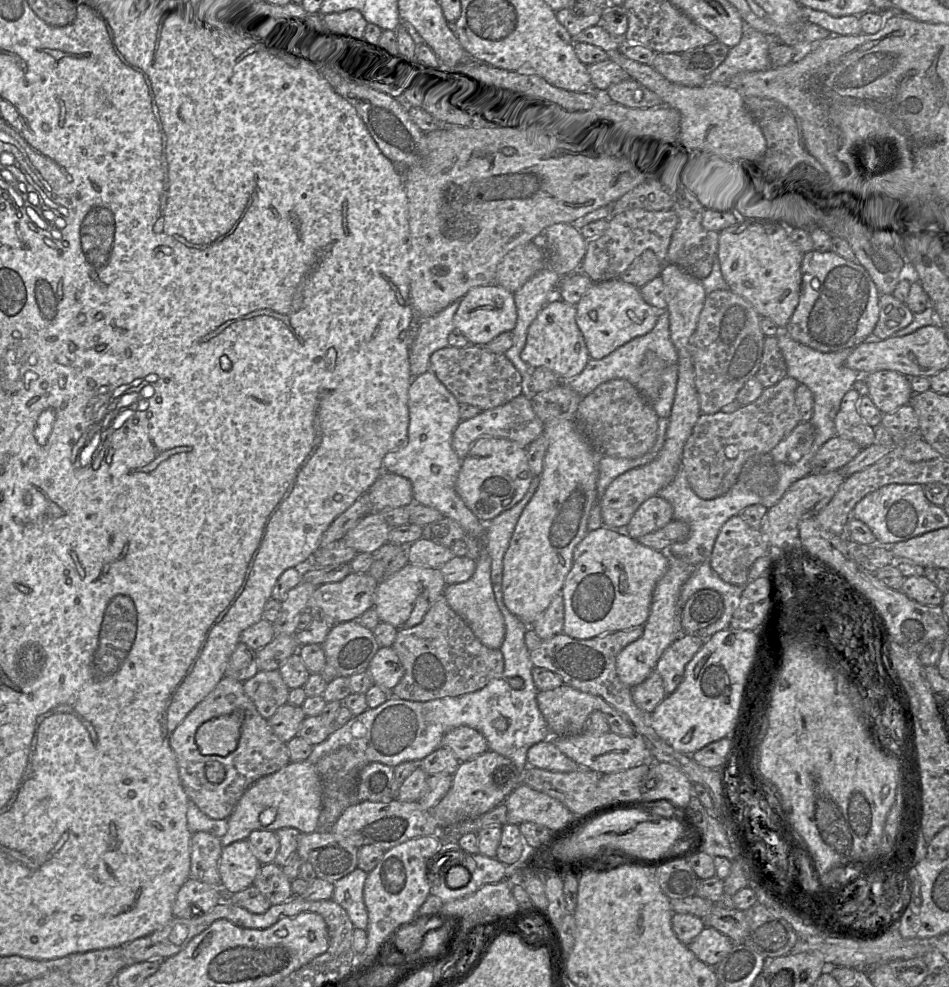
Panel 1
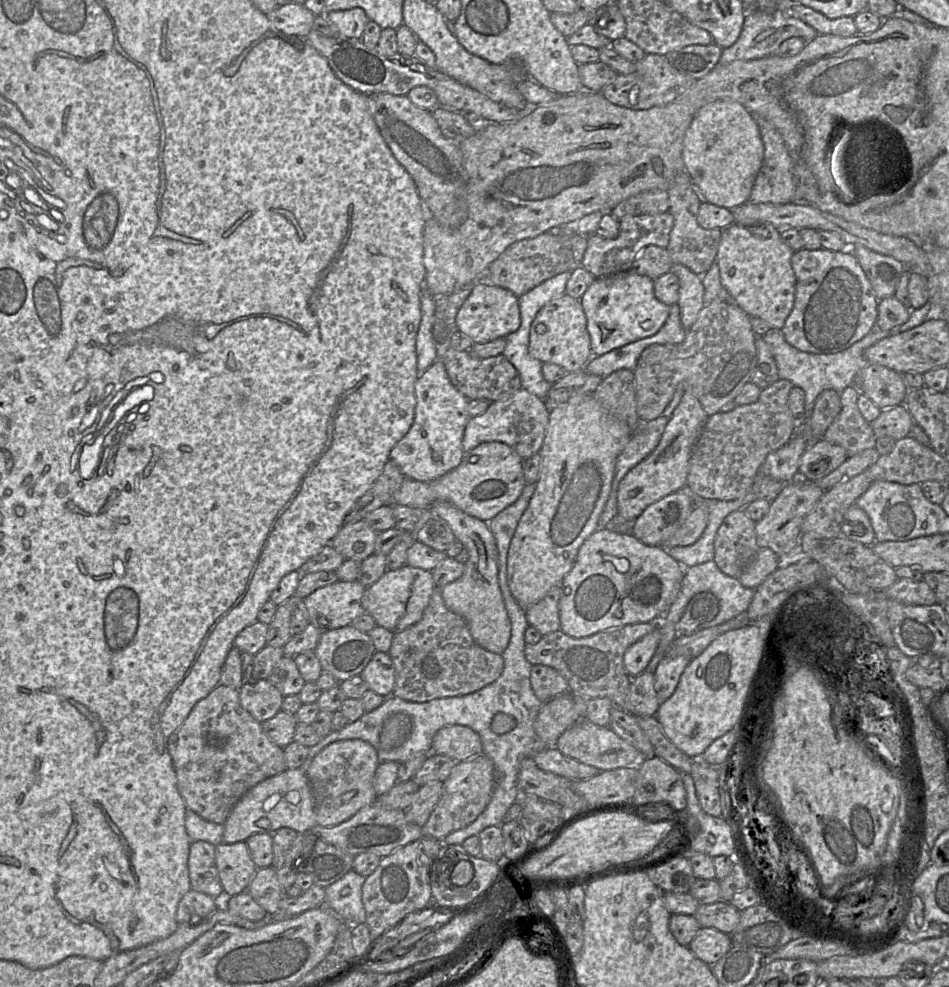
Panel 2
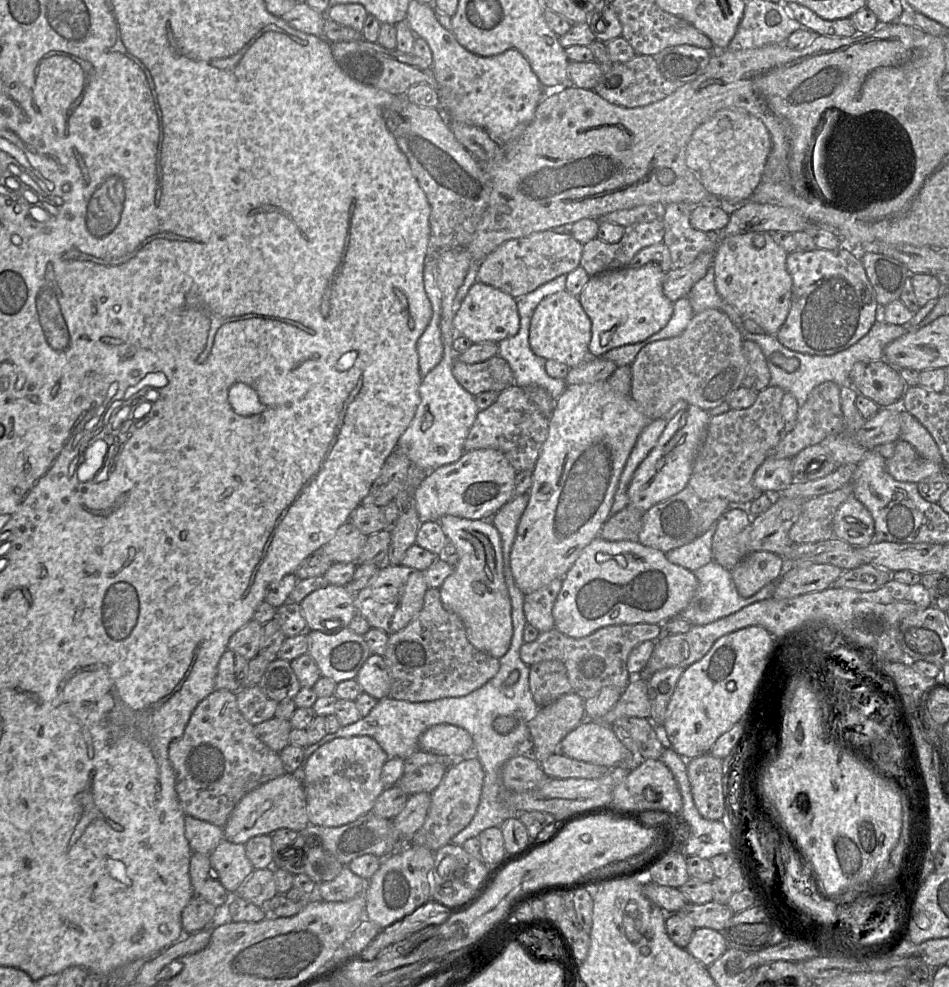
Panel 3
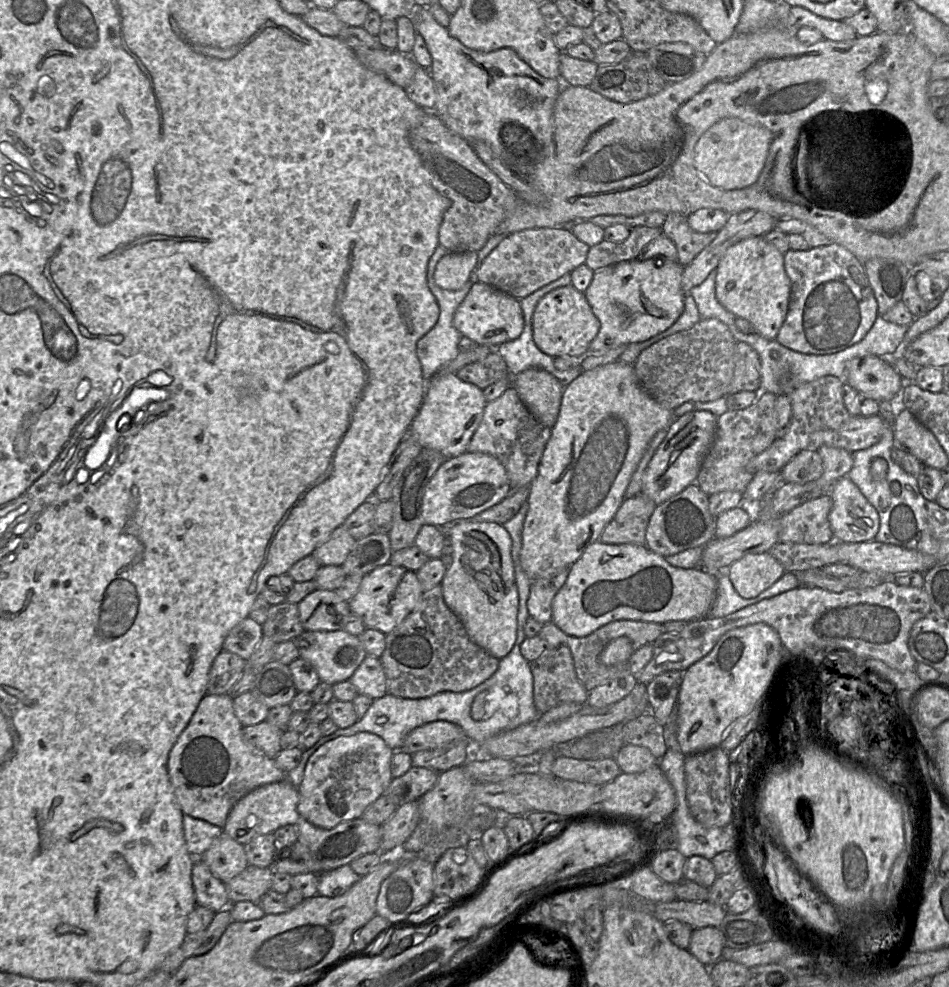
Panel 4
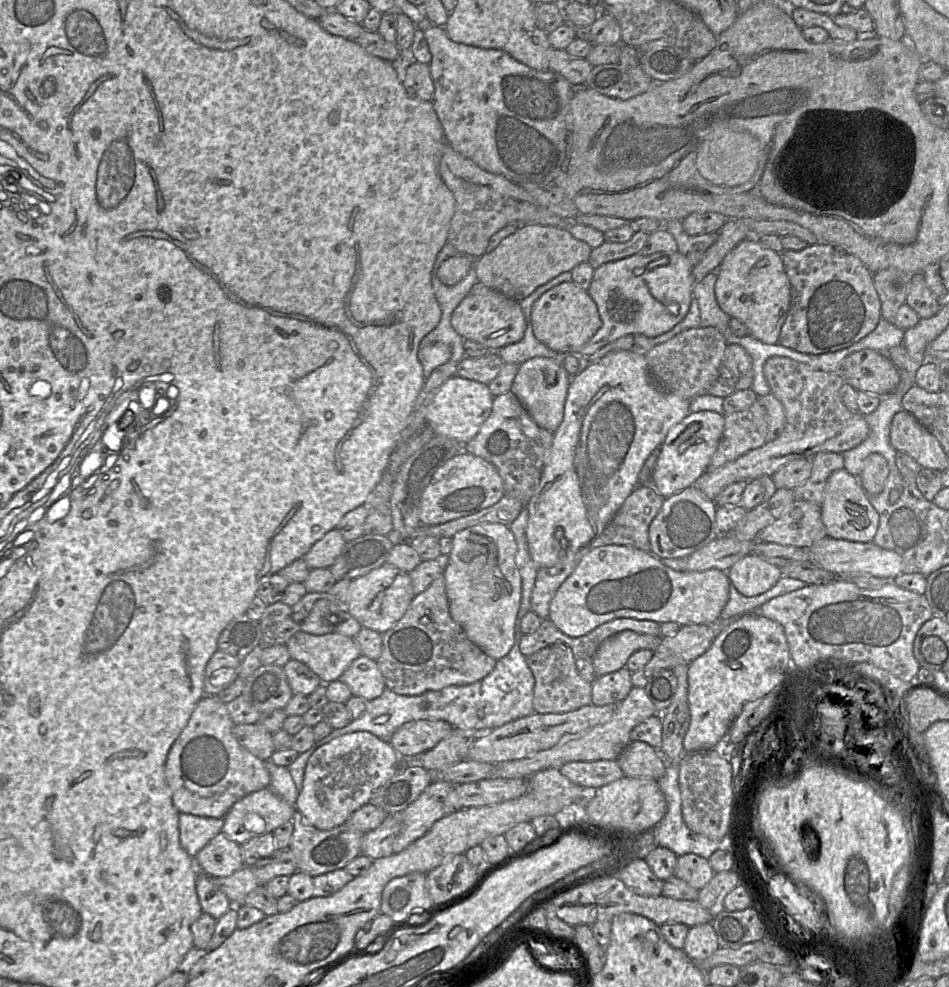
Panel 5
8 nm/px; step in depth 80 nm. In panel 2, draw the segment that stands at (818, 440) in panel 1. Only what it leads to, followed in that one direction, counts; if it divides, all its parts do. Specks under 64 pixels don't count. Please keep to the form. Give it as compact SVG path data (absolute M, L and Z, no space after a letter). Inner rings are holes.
M875 325L861 340L849 348L833 354L814 354L800 351L785 340L781 331L775 329L771 329L762 338L770 347L778 368L779 379L789 380L794 386L804 391L805 417L809 417L814 408L817 396L826 389L833 389L841 393L846 387L850 386L863 368L872 365L864 356L865 350L892 334L891 331L882 330Z

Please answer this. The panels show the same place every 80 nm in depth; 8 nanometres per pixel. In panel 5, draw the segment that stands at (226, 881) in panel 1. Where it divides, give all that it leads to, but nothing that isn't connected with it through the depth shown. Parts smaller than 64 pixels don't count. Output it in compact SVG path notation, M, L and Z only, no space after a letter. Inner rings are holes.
M222 832L212 838L193 859L199 872L205 873L211 877L228 877L243 866L241 845L228 839Z

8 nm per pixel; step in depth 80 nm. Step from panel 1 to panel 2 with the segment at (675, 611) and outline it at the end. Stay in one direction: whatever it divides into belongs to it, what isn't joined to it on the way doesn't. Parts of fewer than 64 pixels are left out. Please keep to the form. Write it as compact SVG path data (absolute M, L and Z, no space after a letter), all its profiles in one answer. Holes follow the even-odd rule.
M659 628L631 645L624 653L623 664L626 672L634 678L644 672L651 661L660 641Z

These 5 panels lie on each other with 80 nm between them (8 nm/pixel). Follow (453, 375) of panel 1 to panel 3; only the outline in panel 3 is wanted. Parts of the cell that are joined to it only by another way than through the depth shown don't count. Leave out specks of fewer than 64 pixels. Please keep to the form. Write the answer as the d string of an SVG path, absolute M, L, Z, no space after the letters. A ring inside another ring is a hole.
M499 355L474 364L456 360L452 372L457 382L474 397L487 391L500 393L516 385L510 365Z

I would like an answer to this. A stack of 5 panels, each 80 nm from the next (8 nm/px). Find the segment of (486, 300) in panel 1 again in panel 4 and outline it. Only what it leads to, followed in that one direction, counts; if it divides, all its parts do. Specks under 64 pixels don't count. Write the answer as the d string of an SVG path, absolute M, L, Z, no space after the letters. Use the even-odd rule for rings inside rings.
M478 281L473 284L457 308L453 324L461 335L473 340L478 345L495 348L505 342L515 340L521 335L524 328L524 317L519 299Z

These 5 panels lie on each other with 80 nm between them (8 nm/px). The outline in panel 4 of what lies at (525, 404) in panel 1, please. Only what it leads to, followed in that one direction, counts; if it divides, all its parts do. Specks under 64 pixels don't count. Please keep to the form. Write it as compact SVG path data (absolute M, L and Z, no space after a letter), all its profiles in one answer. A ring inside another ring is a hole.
M512 384L499 398L487 403L467 452L486 453L498 459L506 470L511 488L530 487L550 436L551 429L529 411Z

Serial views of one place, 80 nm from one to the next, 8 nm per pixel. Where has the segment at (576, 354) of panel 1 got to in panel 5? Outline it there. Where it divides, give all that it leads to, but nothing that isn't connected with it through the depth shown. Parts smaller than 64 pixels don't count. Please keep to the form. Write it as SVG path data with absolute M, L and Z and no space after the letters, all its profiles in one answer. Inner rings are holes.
M573 281L563 282L551 288L538 298L532 306L531 322L535 337L549 349L558 353L577 355L579 349L583 347L602 326L602 320L596 303L587 290Z

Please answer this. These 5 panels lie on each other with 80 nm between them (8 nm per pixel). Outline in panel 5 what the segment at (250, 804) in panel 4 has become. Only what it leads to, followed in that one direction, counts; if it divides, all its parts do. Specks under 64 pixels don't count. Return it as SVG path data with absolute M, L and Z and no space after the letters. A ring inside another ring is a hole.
M270 787L252 792L238 800L226 813L221 832L239 845L267 833L272 833L285 822L291 821L296 811L292 805L278 796Z

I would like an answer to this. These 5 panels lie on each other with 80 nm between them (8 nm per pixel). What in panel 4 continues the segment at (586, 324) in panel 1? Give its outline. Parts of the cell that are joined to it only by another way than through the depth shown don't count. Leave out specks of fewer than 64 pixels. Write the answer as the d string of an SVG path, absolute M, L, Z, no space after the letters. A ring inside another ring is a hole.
M657 256L645 261L623 261L595 271L584 295L601 326L589 351L607 352L619 345L643 342L671 327L684 310L683 269L677 261Z

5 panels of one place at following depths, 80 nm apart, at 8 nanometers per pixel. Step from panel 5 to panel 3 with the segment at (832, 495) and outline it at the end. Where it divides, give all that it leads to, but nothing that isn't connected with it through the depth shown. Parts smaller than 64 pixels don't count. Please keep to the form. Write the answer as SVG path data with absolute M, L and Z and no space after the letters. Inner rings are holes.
M854 495L837 509L833 519L833 535L854 547L865 547L873 542L873 517Z

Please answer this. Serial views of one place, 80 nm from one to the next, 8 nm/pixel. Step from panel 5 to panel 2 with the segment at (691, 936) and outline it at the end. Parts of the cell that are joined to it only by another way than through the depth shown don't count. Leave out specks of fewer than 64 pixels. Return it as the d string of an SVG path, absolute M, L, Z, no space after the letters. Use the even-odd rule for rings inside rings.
M701 927L689 944L689 949L708 965L715 964L732 947L730 936L710 927Z

